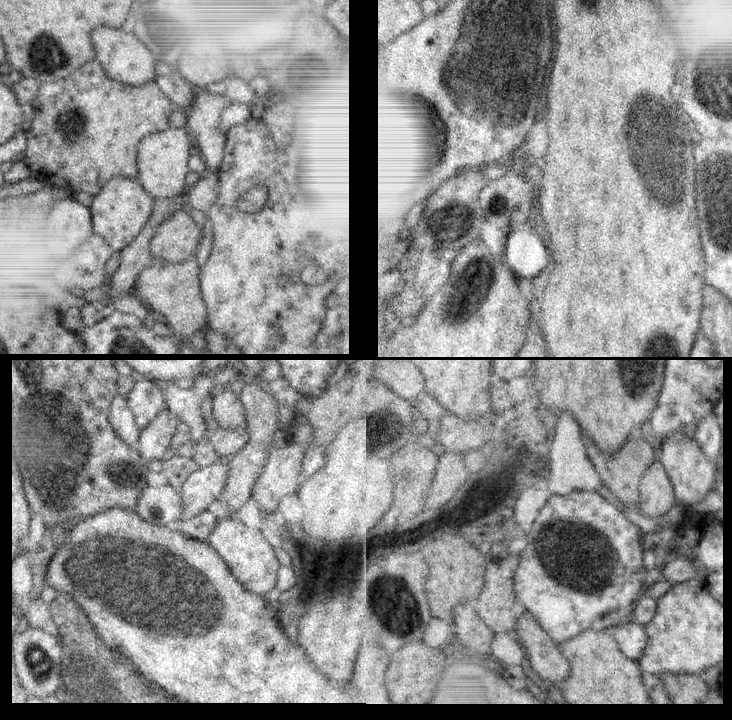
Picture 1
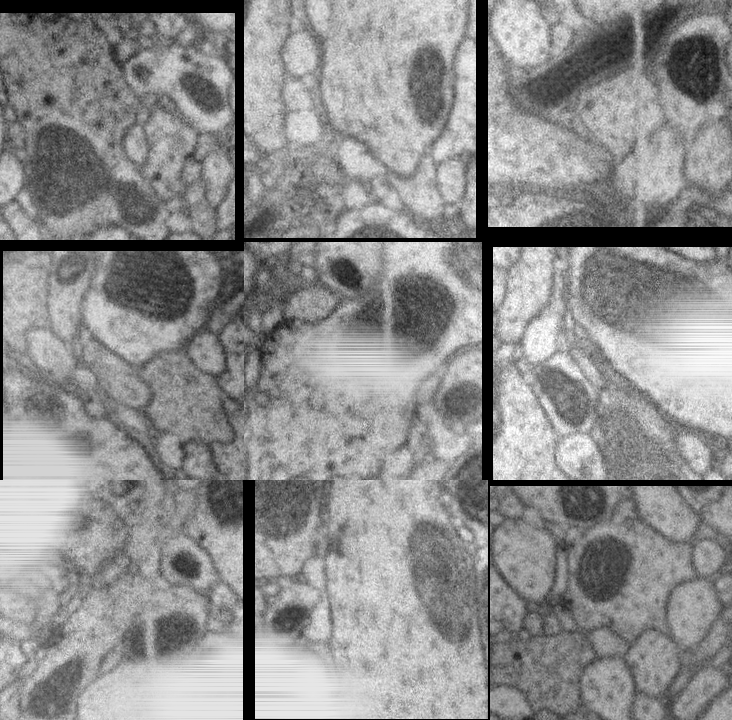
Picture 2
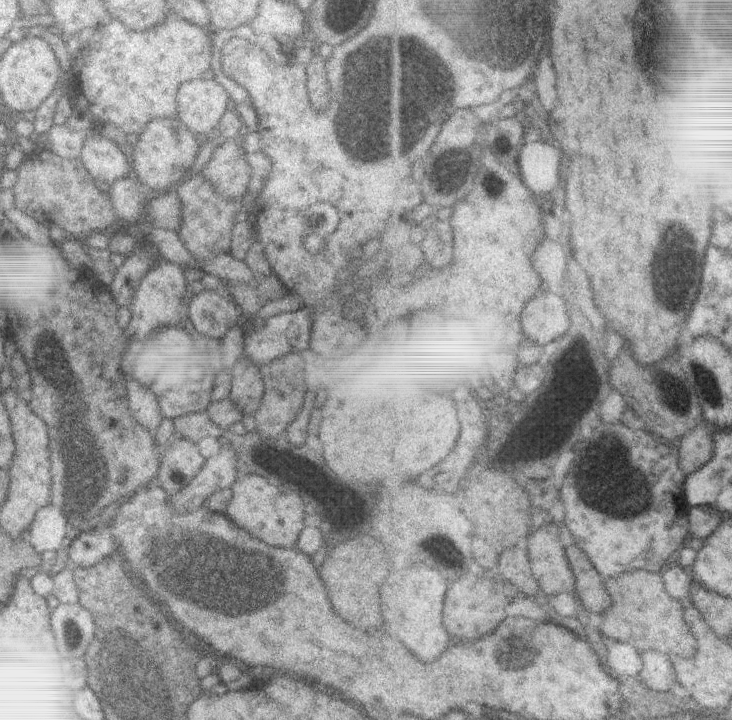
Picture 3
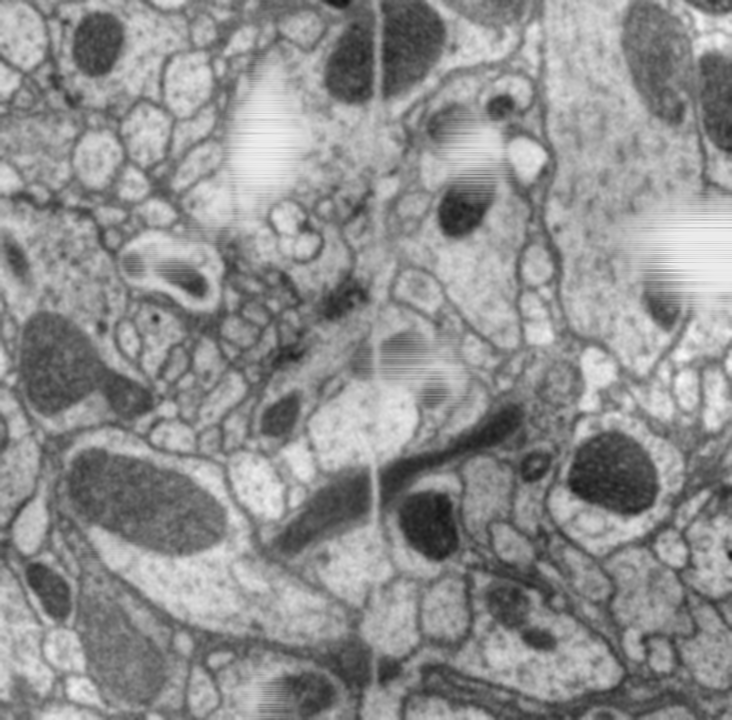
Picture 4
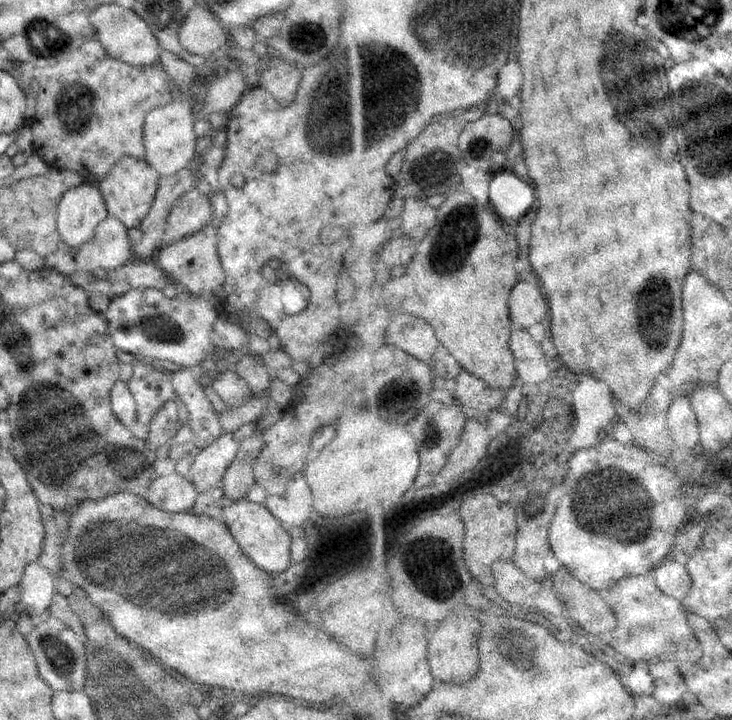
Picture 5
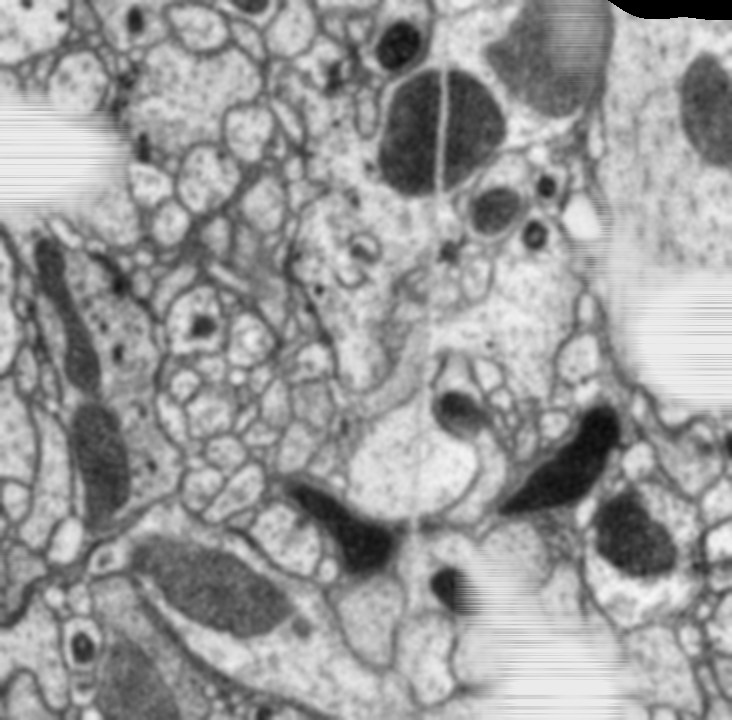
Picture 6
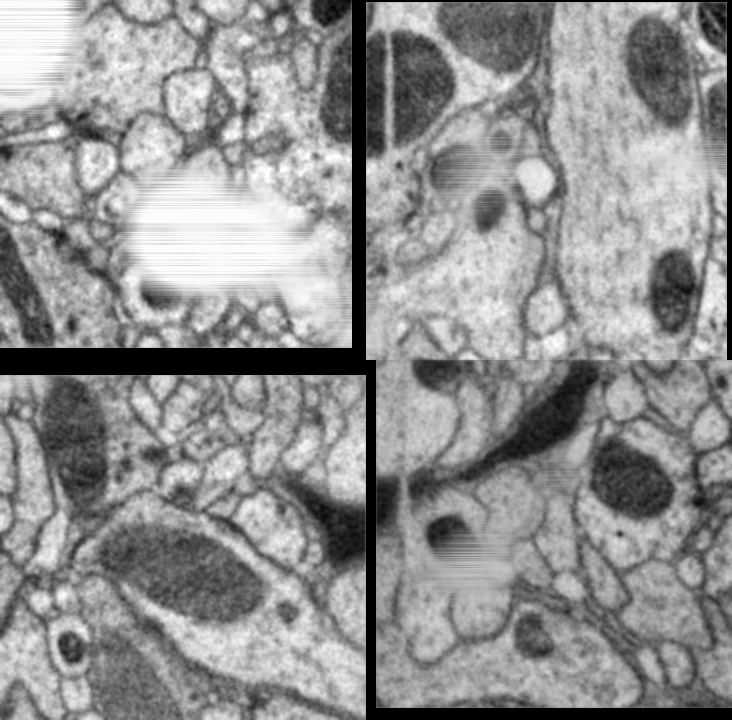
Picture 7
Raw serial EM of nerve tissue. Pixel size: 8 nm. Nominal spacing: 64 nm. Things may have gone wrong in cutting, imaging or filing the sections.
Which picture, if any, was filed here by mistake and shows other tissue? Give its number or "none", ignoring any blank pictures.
none

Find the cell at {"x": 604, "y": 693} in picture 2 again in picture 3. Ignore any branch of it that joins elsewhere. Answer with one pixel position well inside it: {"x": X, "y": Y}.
{"x": 106, "y": 163}

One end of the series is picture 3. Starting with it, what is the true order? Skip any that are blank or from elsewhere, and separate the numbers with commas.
3, 6, 7, 1, 5, 4, 2

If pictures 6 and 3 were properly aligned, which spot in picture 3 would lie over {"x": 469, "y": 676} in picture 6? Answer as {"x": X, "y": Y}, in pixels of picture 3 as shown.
{"x": 460, "y": 636}

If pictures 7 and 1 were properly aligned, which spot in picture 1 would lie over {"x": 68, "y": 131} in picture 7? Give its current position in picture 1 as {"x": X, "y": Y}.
{"x": 40, "y": 186}

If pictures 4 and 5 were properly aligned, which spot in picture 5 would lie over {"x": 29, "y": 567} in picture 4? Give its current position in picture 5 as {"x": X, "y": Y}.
{"x": 36, "y": 633}

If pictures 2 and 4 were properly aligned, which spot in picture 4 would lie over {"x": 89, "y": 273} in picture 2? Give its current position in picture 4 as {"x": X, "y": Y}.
{"x": 554, "y": 468}

